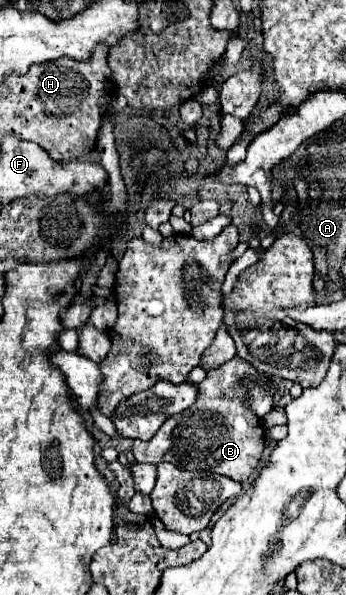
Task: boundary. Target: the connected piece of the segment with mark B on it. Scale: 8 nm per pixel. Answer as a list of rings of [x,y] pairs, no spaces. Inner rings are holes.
[[[239,356],[209,370],[207,378],[199,386],[197,402],[189,410],[177,416],[169,416],[169,420],[161,426],[161,430],[157,430],[157,434],[149,442],[133,442],[131,452],[135,460],[149,464],[171,462],[181,470],[191,472],[213,470],[217,474],[229,476],[235,482],[245,482],[255,472],[263,452],[261,422],[245,404],[245,398],[249,398],[249,394],[245,394],[245,390],[237,390],[237,386],[241,386],[241,380],[249,378],[267,376],[257,372],[249,362],[241,360]],[[233,390],[237,390],[237,394],[233,394]]]

